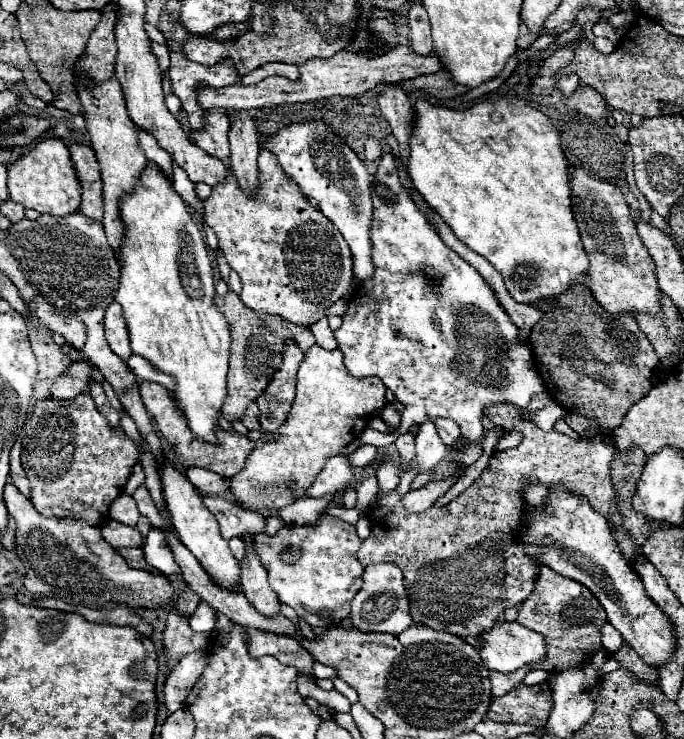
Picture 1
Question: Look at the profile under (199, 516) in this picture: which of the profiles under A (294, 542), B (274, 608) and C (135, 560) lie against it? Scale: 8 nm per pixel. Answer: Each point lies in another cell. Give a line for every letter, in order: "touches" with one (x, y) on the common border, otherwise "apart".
A: apart
B: touches (240, 576)
C: apart

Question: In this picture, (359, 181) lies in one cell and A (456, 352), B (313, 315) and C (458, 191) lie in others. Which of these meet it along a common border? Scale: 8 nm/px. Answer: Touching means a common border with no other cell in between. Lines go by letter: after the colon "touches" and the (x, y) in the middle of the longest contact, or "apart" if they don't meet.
A: touches (370, 235)
B: touches (342, 236)
C: apart

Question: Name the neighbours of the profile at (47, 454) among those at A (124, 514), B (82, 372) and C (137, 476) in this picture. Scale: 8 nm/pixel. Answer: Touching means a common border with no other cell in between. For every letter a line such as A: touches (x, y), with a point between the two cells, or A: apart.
A: touches (110, 503)
B: touches (69, 400)
C: touches (129, 476)

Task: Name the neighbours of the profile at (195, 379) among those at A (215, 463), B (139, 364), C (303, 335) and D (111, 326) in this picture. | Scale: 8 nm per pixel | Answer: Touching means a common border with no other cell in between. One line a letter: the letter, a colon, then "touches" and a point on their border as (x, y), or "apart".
A: touches (187, 425)
B: touches (155, 369)
C: touches (229, 350)
D: touches (125, 324)

